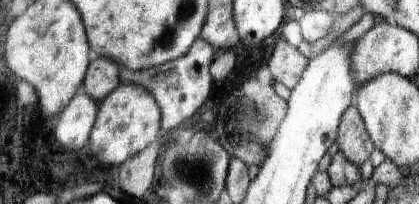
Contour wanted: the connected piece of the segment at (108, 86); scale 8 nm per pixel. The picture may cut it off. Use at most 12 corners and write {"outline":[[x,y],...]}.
{"outline":[[96,54],[84,84],[100,104],[119,87],[116,60]]}

